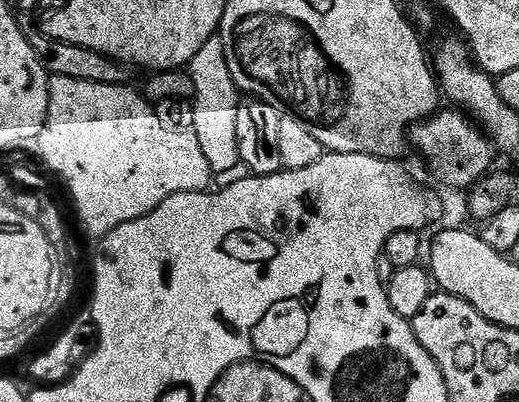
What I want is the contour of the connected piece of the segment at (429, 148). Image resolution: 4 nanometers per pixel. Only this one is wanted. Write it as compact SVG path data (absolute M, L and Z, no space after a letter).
M455 107L444 108L435 116L419 122L410 130L409 141L414 148L415 145L419 148L419 153L427 160L432 175L441 184L463 191L470 190L471 186L492 172L491 160L497 154L490 136L468 114Z

